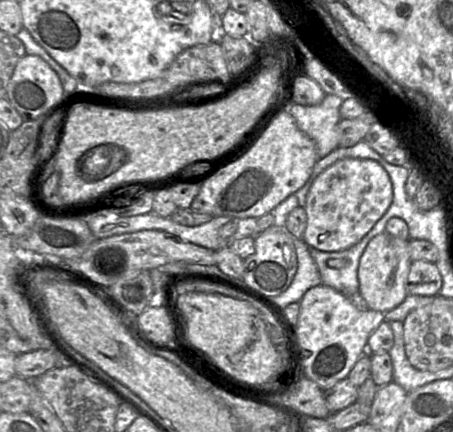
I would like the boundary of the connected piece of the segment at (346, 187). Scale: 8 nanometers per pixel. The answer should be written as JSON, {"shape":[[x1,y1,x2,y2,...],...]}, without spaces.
{"shape":[[344,158,320,173,307,194,305,243,325,252,337,252,357,244,385,214,393,200,385,169,370,159]]}

